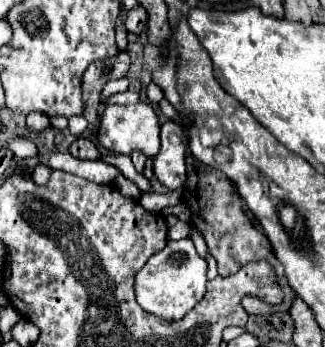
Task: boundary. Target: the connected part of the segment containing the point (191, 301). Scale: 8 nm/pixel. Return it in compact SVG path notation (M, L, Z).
M190 238L168 242L160 254L154 254L144 268L136 274L136 300L138 304L164 320L180 320L190 312L206 294L206 260L196 252Z

